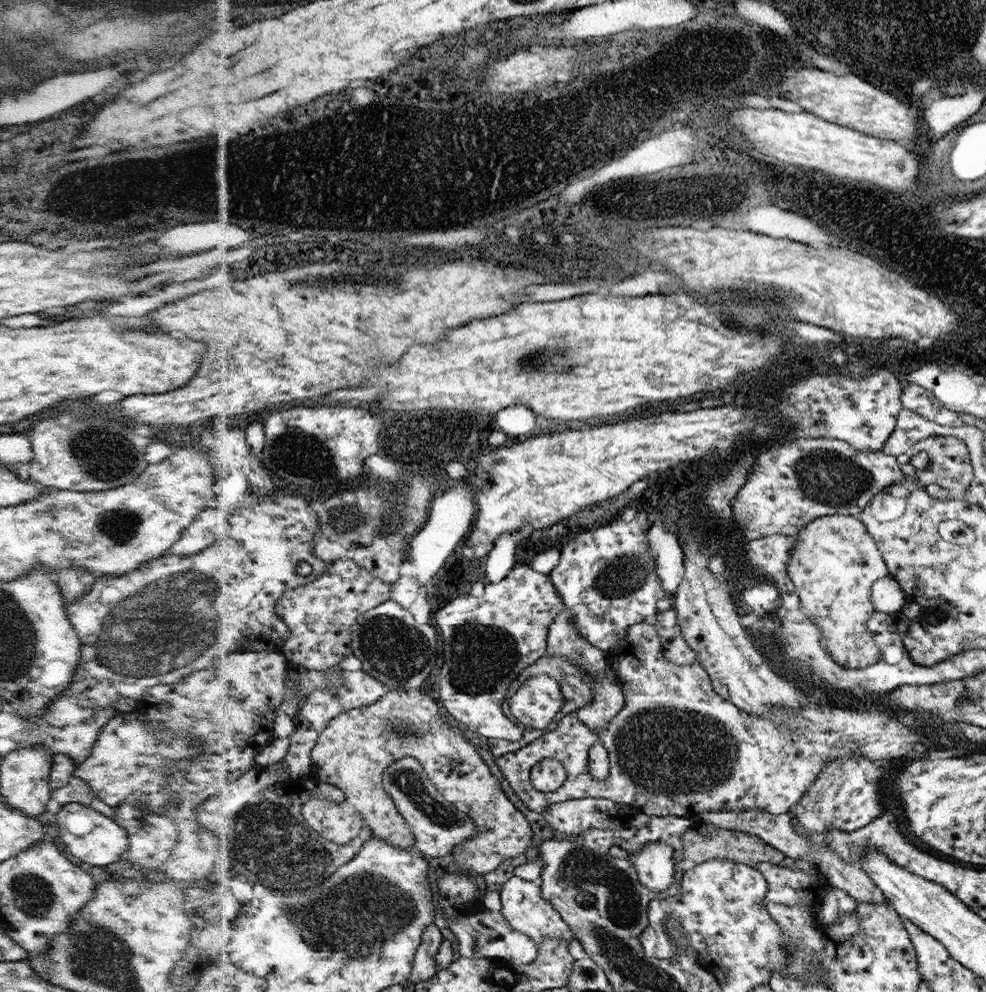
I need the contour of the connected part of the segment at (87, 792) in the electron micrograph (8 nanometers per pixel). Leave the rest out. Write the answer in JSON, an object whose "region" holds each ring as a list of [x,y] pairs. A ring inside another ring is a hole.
{"region":[[[75,774],[70,777],[66,786],[53,789],[51,798],[56,800],[60,805],[79,803],[88,806],[97,812],[113,818],[115,821],[117,820],[116,812],[108,804],[104,804],[100,798],[96,798],[90,786]]]}

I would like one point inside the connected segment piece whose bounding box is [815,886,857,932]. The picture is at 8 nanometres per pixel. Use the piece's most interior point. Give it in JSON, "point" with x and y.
{"point":[837,902]}

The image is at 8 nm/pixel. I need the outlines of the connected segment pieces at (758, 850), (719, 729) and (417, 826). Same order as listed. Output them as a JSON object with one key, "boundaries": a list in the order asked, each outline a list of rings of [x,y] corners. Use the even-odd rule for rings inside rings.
{"boundaries":[[[[702,822],[695,823],[693,827],[681,836],[681,839],[683,842],[684,859],[691,860],[697,865],[718,858],[752,867],[759,862],[771,862],[778,865],[786,857],[782,851],[770,846],[768,842],[764,842],[753,834],[738,832],[737,830],[726,830],[718,828],[713,824],[704,824]]],[[[642,621],[638,623],[638,626],[634,626],[634,632],[636,632],[636,638],[632,638],[632,644],[630,644],[630,638],[626,635],[623,639],[619,640],[616,648],[605,652],[607,661],[612,663],[612,667],[614,667],[613,670],[616,671],[616,679],[618,679],[617,685],[620,691],[622,691],[622,696],[625,698],[623,709],[620,710],[620,714],[610,722],[610,726],[606,726],[606,730],[600,733],[589,730],[583,723],[579,723],[578,718],[576,718],[574,714],[570,714],[563,718],[563,721],[558,724],[556,730],[544,733],[524,748],[519,748],[513,752],[505,752],[495,760],[496,766],[498,766],[500,772],[502,772],[502,776],[508,780],[508,784],[514,791],[516,798],[519,798],[532,812],[545,812],[545,810],[554,803],[586,798],[600,798],[613,801],[614,803],[632,806],[634,809],[637,809],[640,814],[644,813],[648,816],[674,815],[684,818],[695,818],[703,812],[742,812],[743,810],[754,810],[755,808],[759,808],[762,812],[784,814],[796,805],[798,801],[801,801],[806,790],[808,790],[820,776],[822,769],[843,756],[861,754],[861,756],[865,756],[870,760],[888,761],[892,758],[898,759],[902,757],[902,754],[911,752],[912,750],[908,749],[910,744],[930,745],[930,737],[922,737],[922,733],[917,732],[918,724],[911,728],[904,726],[901,720],[903,713],[892,710],[890,707],[878,708],[878,710],[864,710],[862,712],[854,712],[854,714],[848,712],[848,714],[846,714],[842,709],[836,710],[834,708],[826,708],[822,705],[814,705],[805,706],[806,708],[801,710],[800,713],[798,710],[794,710],[792,720],[788,722],[782,722],[782,718],[758,718],[758,716],[754,716],[754,714],[748,714],[748,712],[742,711],[740,707],[730,702],[729,699],[722,698],[722,695],[718,695],[716,688],[713,687],[712,680],[709,678],[708,672],[700,663],[692,664],[692,666],[680,666],[680,664],[670,662],[670,659],[665,657],[664,651],[662,650],[659,632],[652,624]],[[597,742],[606,747],[609,756],[609,775],[608,778],[604,780],[594,780],[589,773],[589,750],[590,747]],[[544,758],[558,759],[568,772],[568,777],[561,786],[561,789],[555,792],[548,792],[547,794],[538,793],[537,788],[531,783],[532,768],[541,760],[544,760]]],[[[409,756],[396,761],[385,772],[384,781],[387,793],[392,796],[416,833],[416,847],[430,858],[444,858],[452,854],[464,839],[472,838],[477,833],[475,822],[466,812],[446,800],[418,758]]]]}

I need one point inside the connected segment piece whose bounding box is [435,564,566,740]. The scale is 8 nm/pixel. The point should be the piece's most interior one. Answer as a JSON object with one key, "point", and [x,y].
{"point":[490,639]}

